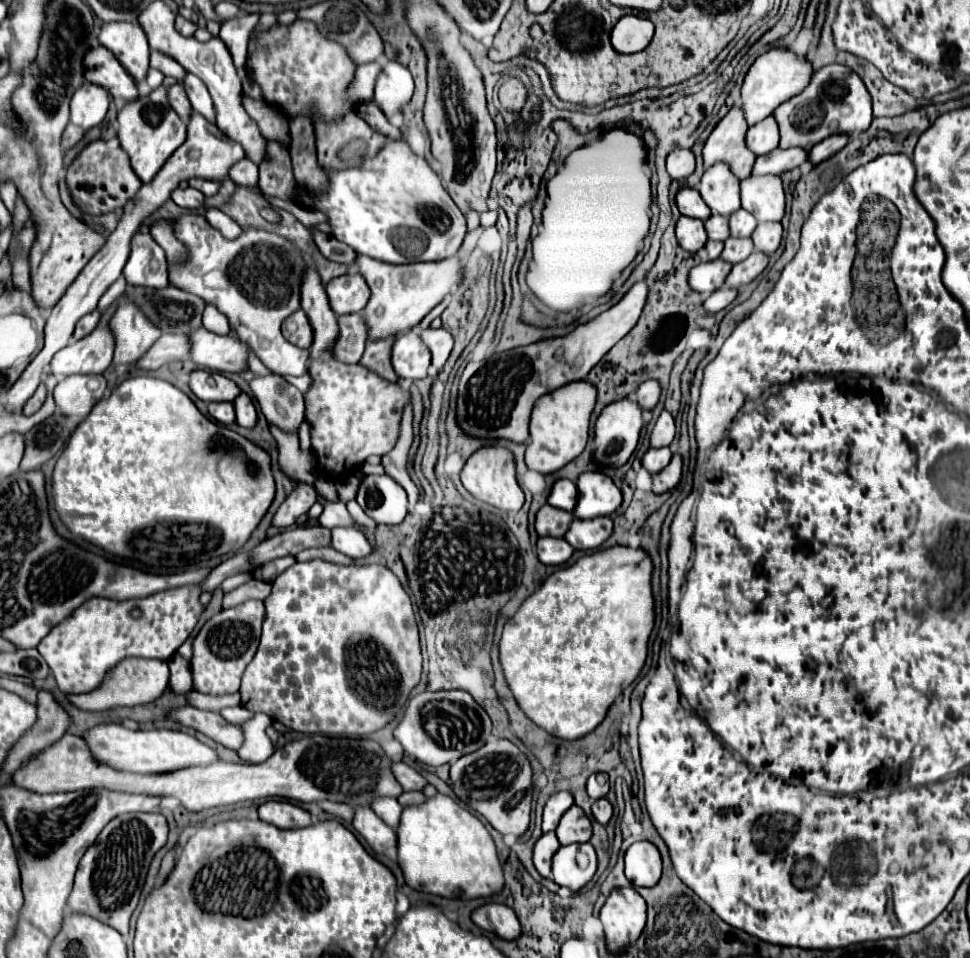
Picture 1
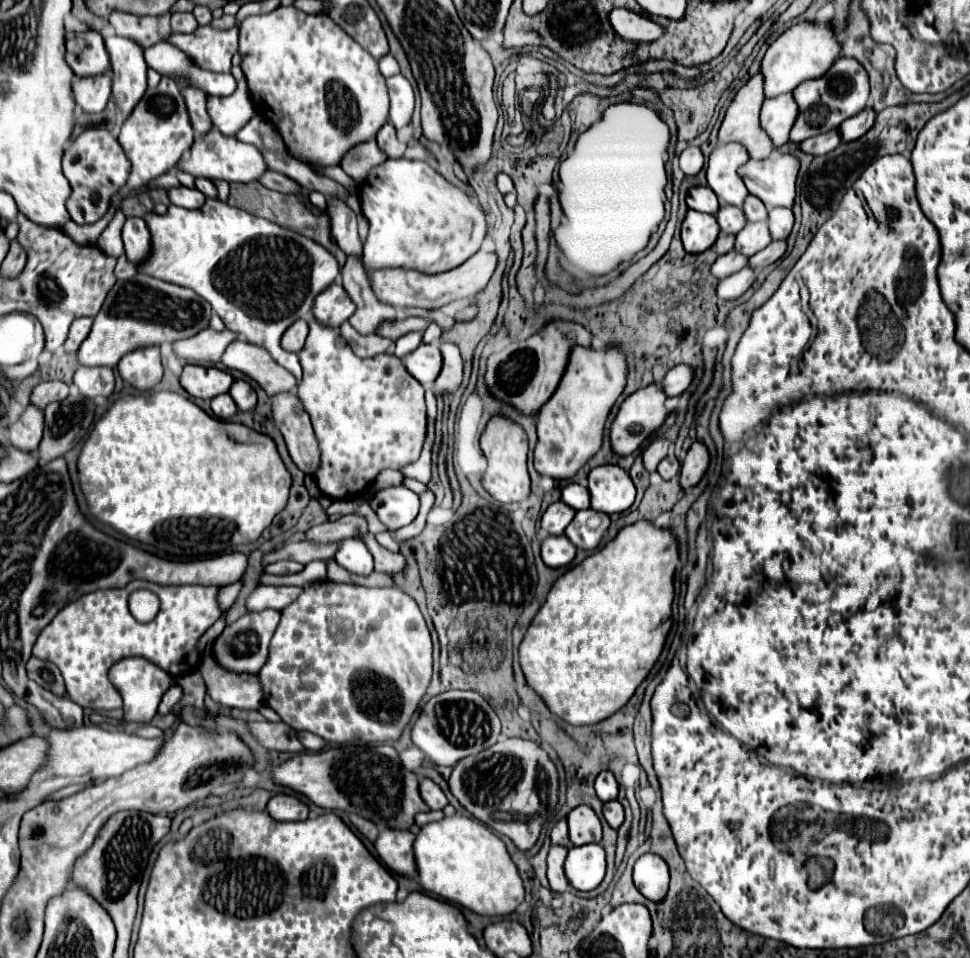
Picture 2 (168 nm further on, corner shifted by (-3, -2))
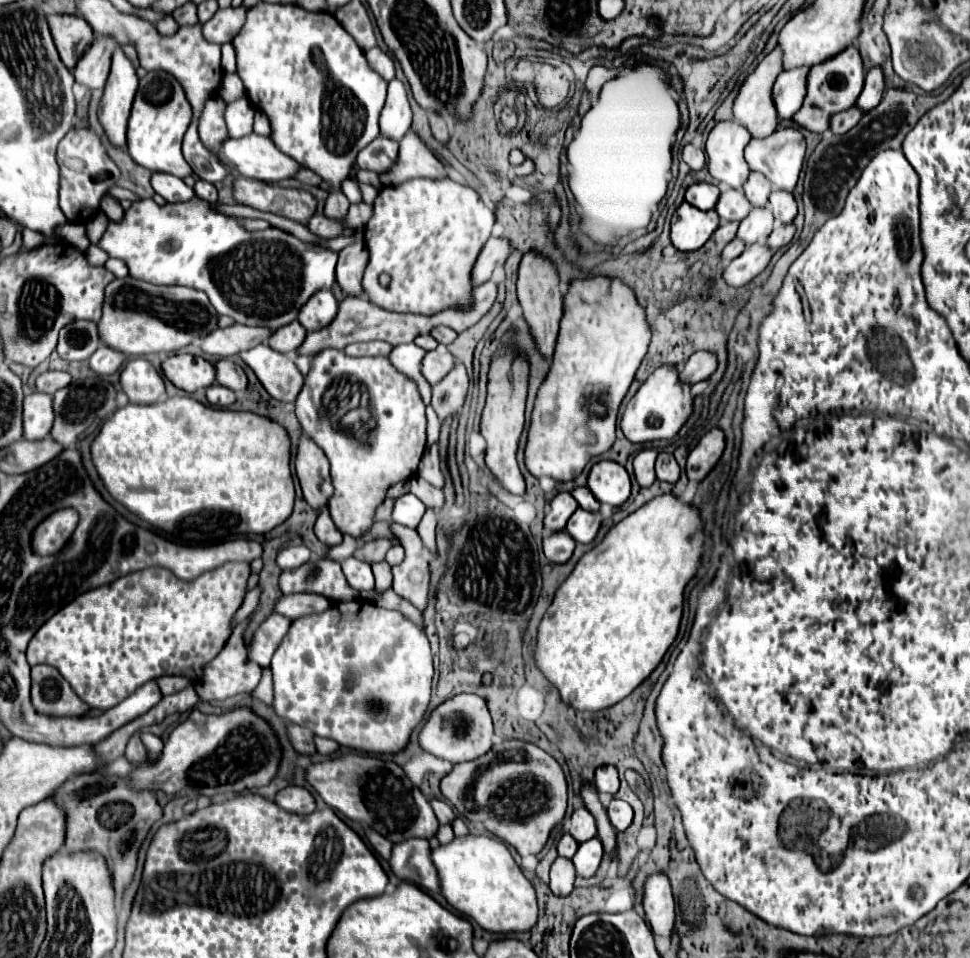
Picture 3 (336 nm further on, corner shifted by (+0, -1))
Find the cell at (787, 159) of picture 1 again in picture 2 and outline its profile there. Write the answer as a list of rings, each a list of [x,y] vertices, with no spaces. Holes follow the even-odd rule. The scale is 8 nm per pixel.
[[[833,130],[833,132],[827,132],[827,134],[821,134],[821,136],[813,136],[805,142],[799,144],[801,152],[805,154],[811,154],[811,156],[825,156],[829,154],[833,148],[837,148],[841,144],[839,140],[839,132]]]

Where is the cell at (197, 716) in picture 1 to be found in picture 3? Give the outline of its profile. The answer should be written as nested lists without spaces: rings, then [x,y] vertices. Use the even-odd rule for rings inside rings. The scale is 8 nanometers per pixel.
[[[288,725],[288,733],[290,733],[290,741],[292,741],[292,745],[298,753],[304,753],[304,755],[314,755],[316,753],[314,733],[308,727]]]

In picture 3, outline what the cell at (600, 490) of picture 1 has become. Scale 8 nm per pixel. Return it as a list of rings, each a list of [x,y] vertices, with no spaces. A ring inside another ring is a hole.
[[[600,461],[588,475],[588,487],[600,503],[620,507],[630,497],[630,475],[616,461]]]

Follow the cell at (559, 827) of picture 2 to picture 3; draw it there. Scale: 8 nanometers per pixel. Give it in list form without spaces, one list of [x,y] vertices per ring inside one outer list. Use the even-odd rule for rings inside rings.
[[[564,833],[562,839],[558,841],[558,855],[566,857],[566,859],[572,859],[576,851],[578,851],[578,843],[572,839],[572,835]]]

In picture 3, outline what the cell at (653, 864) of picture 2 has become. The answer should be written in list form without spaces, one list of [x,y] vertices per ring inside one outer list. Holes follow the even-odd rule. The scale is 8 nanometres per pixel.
[[[652,875],[644,887],[644,911],[652,931],[660,937],[674,933],[674,899],[666,875]]]

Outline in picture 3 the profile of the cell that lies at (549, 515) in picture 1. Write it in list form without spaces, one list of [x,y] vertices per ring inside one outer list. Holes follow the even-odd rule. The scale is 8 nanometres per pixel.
[[[558,493],[552,501],[550,501],[550,509],[544,517],[544,527],[548,533],[554,531],[562,531],[568,523],[568,519],[572,517],[572,513],[578,509],[576,499],[570,493]]]

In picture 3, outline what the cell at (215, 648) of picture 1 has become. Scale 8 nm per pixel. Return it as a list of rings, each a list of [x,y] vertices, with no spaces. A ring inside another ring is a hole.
[[[278,613],[270,615],[254,635],[254,641],[252,641],[252,647],[248,653],[250,659],[256,661],[260,667],[268,667],[274,651],[278,649],[278,645],[282,643],[284,635],[290,629],[290,623],[292,621],[286,619],[284,615],[278,615]]]

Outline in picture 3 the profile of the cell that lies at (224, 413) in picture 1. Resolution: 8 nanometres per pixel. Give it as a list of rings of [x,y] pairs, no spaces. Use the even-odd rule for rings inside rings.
[[[216,383],[216,385],[210,385],[210,387],[206,389],[206,397],[208,397],[208,403],[210,403],[212,407],[228,407],[228,405],[234,403],[236,393],[234,393],[232,389],[222,387],[222,385]]]

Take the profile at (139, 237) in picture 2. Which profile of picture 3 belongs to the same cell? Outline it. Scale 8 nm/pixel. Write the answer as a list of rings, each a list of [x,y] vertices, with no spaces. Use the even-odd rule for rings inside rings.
[[[104,195],[102,199],[100,199],[100,209],[106,213],[106,217],[108,219],[112,219],[112,221],[116,221],[118,217],[122,217],[124,215],[124,209],[120,207],[120,201],[118,199],[114,199],[112,195]]]

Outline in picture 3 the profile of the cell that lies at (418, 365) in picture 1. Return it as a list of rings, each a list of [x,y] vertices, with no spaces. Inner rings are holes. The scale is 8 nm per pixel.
[[[438,345],[434,351],[428,351],[422,361],[422,373],[430,385],[440,383],[454,369],[454,357],[446,345]]]

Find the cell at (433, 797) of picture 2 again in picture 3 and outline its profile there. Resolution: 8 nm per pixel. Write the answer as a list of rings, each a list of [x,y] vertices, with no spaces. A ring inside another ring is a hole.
[[[432,799],[430,805],[432,805],[432,809],[434,809],[434,813],[436,813],[438,821],[440,821],[440,825],[452,825],[452,821],[456,819],[456,815],[454,815],[454,811],[444,801]]]

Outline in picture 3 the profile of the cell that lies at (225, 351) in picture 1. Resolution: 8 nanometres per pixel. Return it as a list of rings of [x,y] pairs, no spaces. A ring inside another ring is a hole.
[[[258,345],[242,351],[240,357],[252,367],[264,389],[278,401],[294,403],[304,385],[304,375],[298,371],[292,357],[282,355],[268,345]]]

